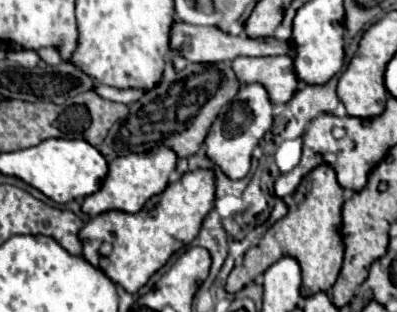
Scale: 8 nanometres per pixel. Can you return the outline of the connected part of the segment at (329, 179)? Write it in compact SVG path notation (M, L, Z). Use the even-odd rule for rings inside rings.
M319 164L313 172L309 172L303 182L299 184L297 192L293 194L293 204L289 206L287 216L277 220L265 234L263 238L245 252L243 264L235 266L227 278L225 290L229 294L239 292L247 284L255 282L259 274L263 274L265 268L275 264L281 256L293 256L301 270L303 270L303 286L301 294L313 296L321 290L329 290L343 264L343 240L339 236L341 228L341 216L339 210L343 206L343 188L339 186L335 178L335 170L329 164Z

